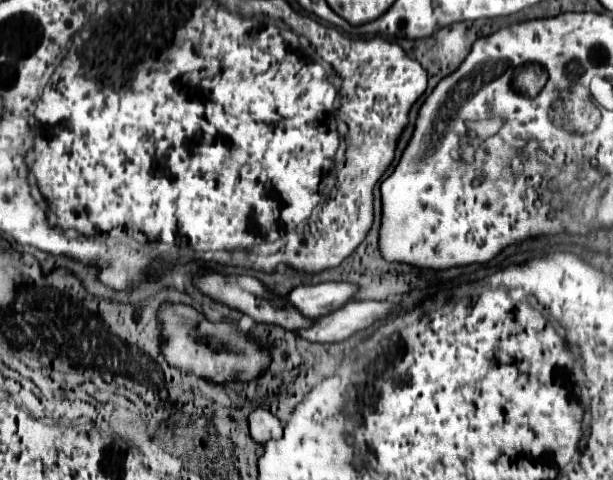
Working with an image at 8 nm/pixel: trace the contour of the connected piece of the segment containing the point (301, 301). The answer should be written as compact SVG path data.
M320 283L320 285L300 285L286 295L286 301L296 307L304 317L320 317L328 311L340 309L354 295L350 283Z

